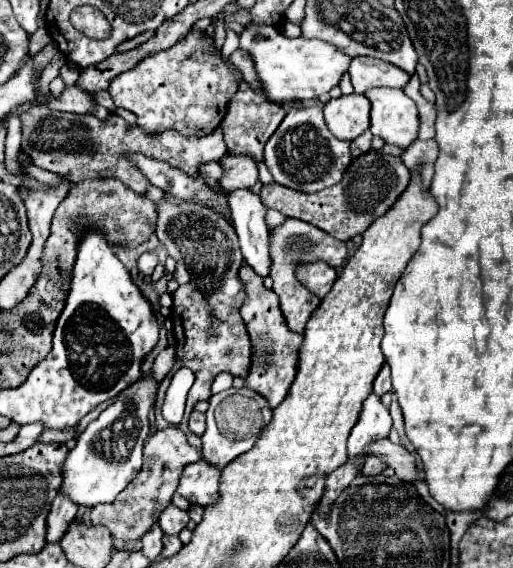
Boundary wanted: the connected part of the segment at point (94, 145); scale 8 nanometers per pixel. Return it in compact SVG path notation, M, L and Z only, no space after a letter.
M35 103L31 109L27 109L21 115L21 123L23 123L21 151L31 155L31 161L37 167L61 173L75 183L87 179L119 179L139 195L147 195L151 181L131 161L131 155L135 153L165 161L193 179L199 177L199 167L203 163L219 161L227 153L219 129L215 129L211 135L205 137L185 137L175 129L147 135L137 125L129 127L129 123L115 113L111 113L105 121L101 121L91 113L89 115L63 113L63 111L53 111L41 103Z

